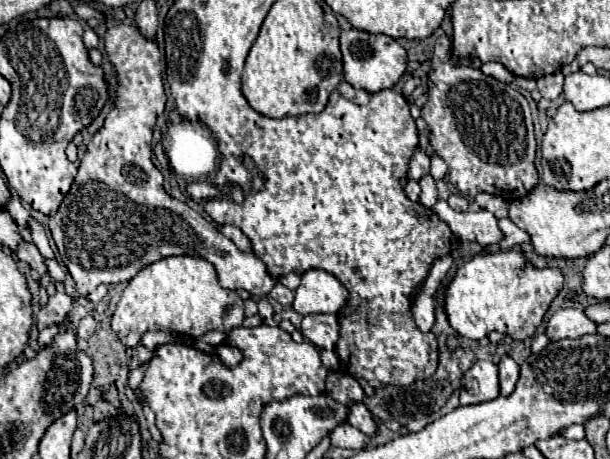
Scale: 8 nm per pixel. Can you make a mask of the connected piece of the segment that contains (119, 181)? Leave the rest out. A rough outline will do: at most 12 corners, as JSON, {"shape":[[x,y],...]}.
{"shape":[[104,35],[114,107],[50,217],[82,295],[162,257],[224,289],[278,283],[164,191],[158,43]]}

